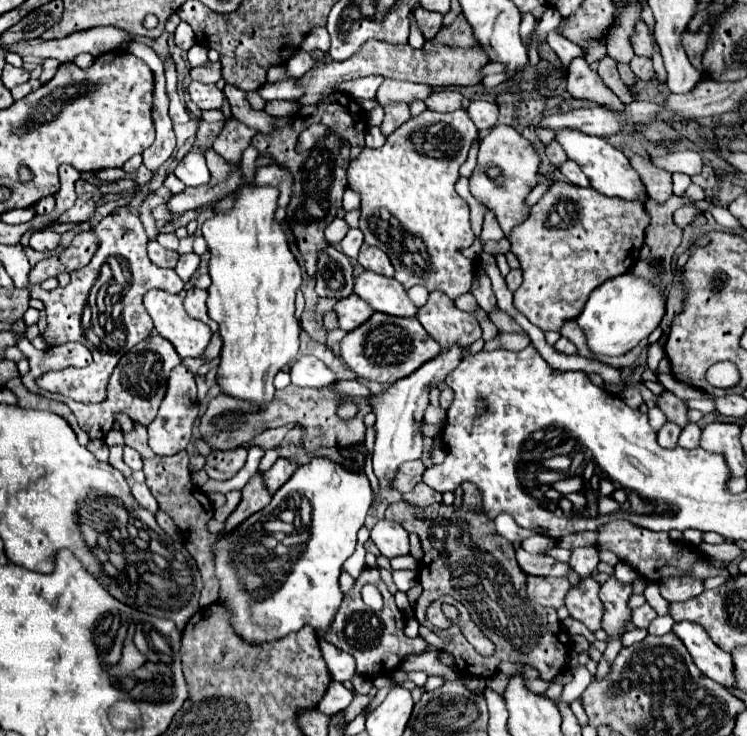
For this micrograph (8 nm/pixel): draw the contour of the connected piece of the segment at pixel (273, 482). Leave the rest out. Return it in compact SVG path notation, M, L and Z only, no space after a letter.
M285 457L277 459L275 465L265 471L265 485L269 487L269 491L275 493L295 473L297 467L299 465L295 461L291 461L291 459L285 459Z

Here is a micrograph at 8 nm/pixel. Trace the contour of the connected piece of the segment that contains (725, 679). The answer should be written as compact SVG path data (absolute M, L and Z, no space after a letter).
M679 621L679 623L673 623L671 631L685 643L695 665L707 677L711 677L717 683L731 689L731 673L729 673L731 671L731 655L727 651L723 651L721 647L717 647L699 623Z

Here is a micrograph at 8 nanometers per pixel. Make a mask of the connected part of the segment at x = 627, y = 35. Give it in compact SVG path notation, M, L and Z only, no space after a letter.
M637 1L621 7L619 15L615 17L615 25L609 29L607 39L607 55L611 55L617 63L629 63L633 59L633 37L635 25L641 19L641 5Z

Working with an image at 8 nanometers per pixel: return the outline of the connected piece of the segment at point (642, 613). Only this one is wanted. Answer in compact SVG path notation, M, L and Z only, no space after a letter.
M645 603L645 605L641 605L641 607L637 607L637 609L633 609L633 623L639 627L639 629L647 629L649 627L649 623L651 623L651 619L655 619L657 617L657 613Z

